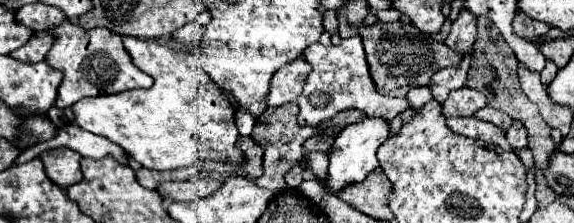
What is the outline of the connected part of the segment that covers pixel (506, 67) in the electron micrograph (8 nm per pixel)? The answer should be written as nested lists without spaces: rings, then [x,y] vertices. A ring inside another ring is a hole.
[[[478,17],[478,37],[474,41],[472,65],[470,65],[470,71],[468,71],[466,85],[472,87],[472,89],[482,91],[488,97],[488,105],[492,105],[498,111],[508,113],[512,119],[520,119],[526,125],[526,129],[528,129],[528,147],[534,153],[534,165],[536,165],[536,185],[538,185],[536,187],[536,201],[538,201],[538,205],[550,205],[550,203],[554,203],[556,195],[548,187],[548,183],[544,179],[544,171],[550,167],[550,155],[554,155],[556,145],[550,139],[552,129],[548,127],[548,123],[538,113],[538,107],[522,91],[522,87],[518,83],[516,67],[518,67],[518,59],[516,59],[514,51],[510,51],[508,43],[502,39],[498,27],[494,27],[494,23],[490,23],[490,19]]]

